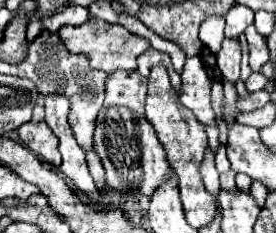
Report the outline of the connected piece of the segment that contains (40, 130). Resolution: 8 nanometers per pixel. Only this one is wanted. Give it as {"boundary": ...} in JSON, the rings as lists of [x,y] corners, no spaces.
{"boundary":[[[37,105],[33,111],[33,119],[29,123],[21,125],[21,131],[17,129],[21,141],[25,147],[29,147],[35,155],[43,157],[47,163],[59,167],[61,163],[61,155],[57,151],[57,141],[53,131],[49,129],[49,125],[45,123],[43,117],[43,107]]]}

